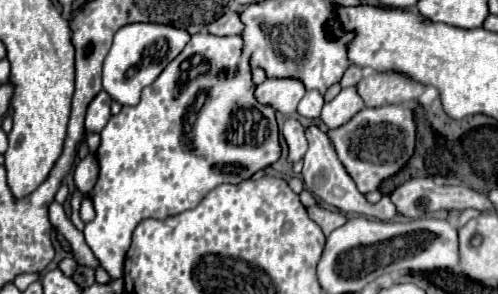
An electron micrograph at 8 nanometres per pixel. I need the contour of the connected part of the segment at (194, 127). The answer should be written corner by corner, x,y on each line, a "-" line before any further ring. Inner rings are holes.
200,32
194,34
190,38
190,42
186,44
186,48
162,70
162,74
154,80
154,84
146,86
142,90
142,98
140,104
136,106
122,106
118,116
112,116
106,124
106,128
100,132
102,142
100,148
96,152
98,156
98,164
100,164
100,178
92,190
92,202
96,208
96,218
86,224
84,228
84,236
86,236
86,244
92,248
92,252
96,254
96,258
100,260
100,266
106,268
106,272
112,278
120,278
124,272
124,258
128,252
128,246
132,242
132,232
138,226
138,222
146,220
146,218
168,218
168,216
176,216
184,210
196,208
198,202
216,186
220,184
240,184
242,180
248,180
254,172
264,170
266,166
274,164
280,158
280,142
278,142
278,124
274,118
274,110
270,106
262,106
256,98
254,98
254,84
252,84
252,74
250,74
250,66
248,60
242,56
242,38
240,36
214,36
208,32

